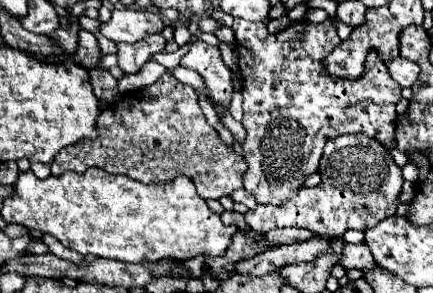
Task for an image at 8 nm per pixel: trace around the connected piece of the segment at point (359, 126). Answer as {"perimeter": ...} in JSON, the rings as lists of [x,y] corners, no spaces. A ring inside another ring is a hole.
{"perimeter":[[[235,18],[233,32],[237,40],[237,52],[239,52],[239,68],[243,76],[243,128],[247,132],[241,148],[243,148],[243,160],[247,162],[243,188],[253,194],[257,204],[273,204],[281,206],[289,198],[301,190],[307,176],[315,174],[319,170],[319,160],[323,154],[323,146],[327,140],[333,140],[341,134],[357,134],[363,132],[369,138],[381,140],[389,150],[395,144],[395,120],[397,120],[396,106],[402,99],[401,86],[393,82],[387,66],[371,54],[365,64],[363,78],[349,82],[339,80],[329,74],[325,74],[325,68],[321,66],[321,58],[331,54],[335,46],[341,42],[337,36],[337,30],[331,20],[325,20],[323,24],[311,24],[311,22],[293,22],[279,34],[269,34],[265,28],[265,22],[247,22],[241,18]]]}

